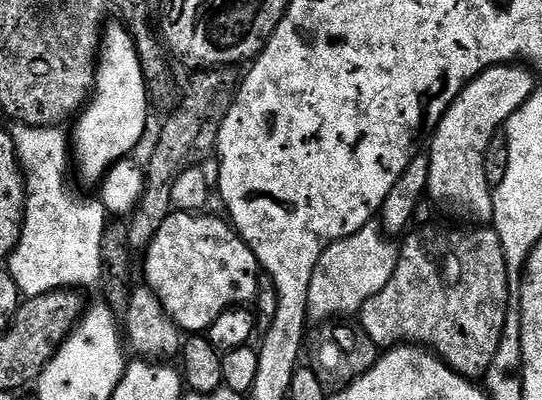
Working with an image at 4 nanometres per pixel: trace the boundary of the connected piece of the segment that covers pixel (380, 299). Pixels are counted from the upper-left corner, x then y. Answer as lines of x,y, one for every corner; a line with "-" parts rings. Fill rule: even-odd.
439,226
436,230
423,230
413,235
398,255
395,274
389,284
363,305
361,325
380,348
418,344
435,351
464,378
479,380
487,373
501,344
507,313
513,306
513,278
507,271
505,252
495,230
471,229
475,230
446,230

